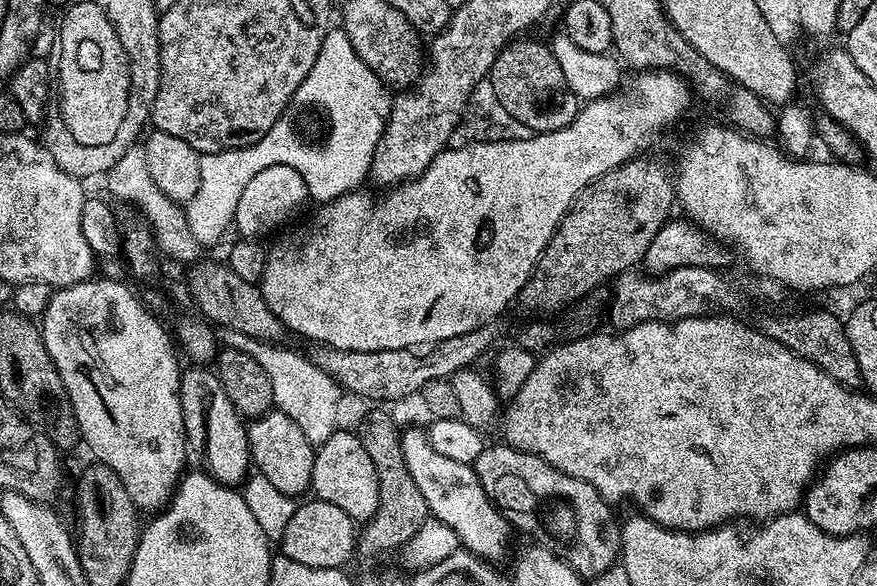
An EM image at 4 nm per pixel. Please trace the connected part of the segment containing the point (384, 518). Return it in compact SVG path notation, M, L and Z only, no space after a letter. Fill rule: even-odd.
M372 412L358 427L358 435L362 446L366 446L366 454L370 454L370 462L374 462L374 470L378 470L378 510L363 525L358 536L358 552L368 560L376 560L379 556L388 556L391 552L399 553L410 538L418 532L428 519L430 513L426 506L426 498L422 498L422 490L418 490L410 469L406 466L406 458L402 458L401 429L384 412Z

